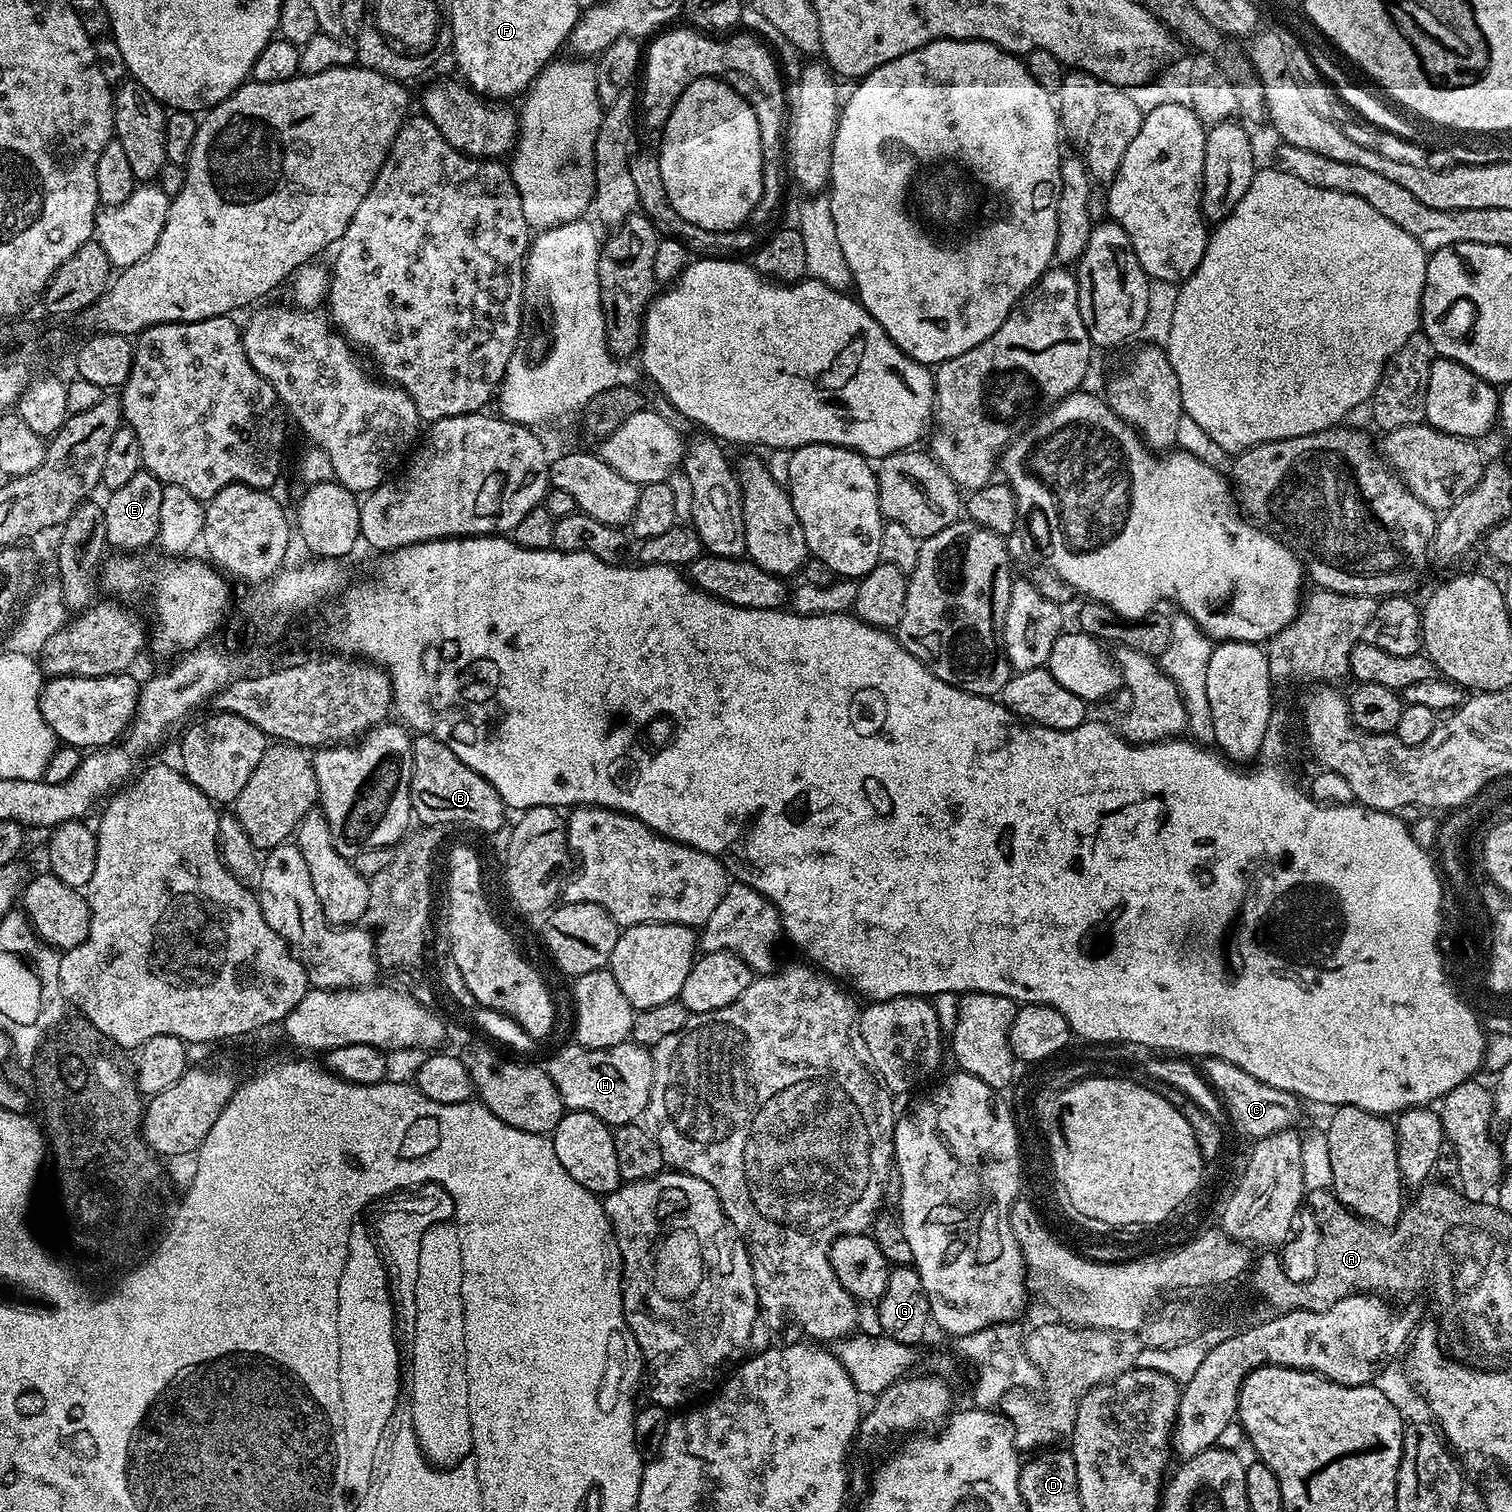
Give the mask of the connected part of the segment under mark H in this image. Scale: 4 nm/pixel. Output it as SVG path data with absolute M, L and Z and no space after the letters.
M572 1042L556 1050L546 1063L546 1071L554 1086L558 1086L565 1109L592 1112L609 1126L639 1121L648 1109L652 1054L639 1044L625 1042L609 1048L582 1048Z

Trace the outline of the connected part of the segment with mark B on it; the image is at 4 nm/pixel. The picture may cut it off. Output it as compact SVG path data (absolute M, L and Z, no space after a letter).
M417 735L412 741L412 810L421 825L465 824L480 832L496 832L504 824L506 805L498 790L470 770L450 746L433 736Z

